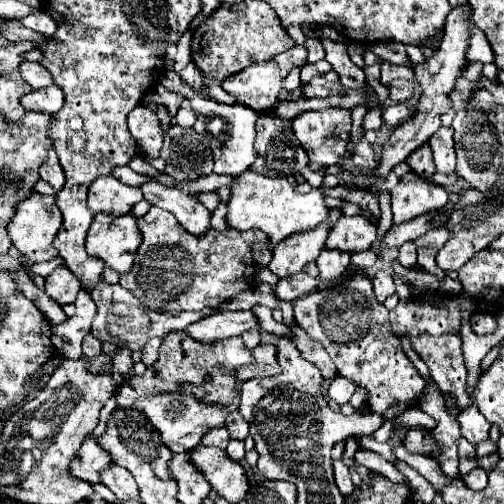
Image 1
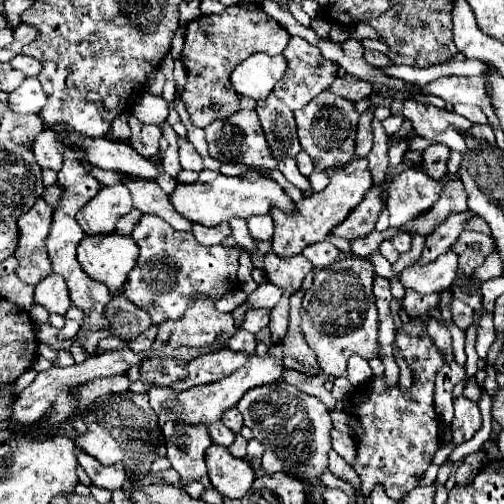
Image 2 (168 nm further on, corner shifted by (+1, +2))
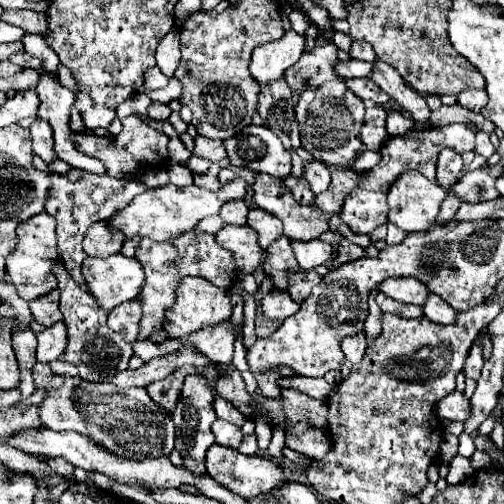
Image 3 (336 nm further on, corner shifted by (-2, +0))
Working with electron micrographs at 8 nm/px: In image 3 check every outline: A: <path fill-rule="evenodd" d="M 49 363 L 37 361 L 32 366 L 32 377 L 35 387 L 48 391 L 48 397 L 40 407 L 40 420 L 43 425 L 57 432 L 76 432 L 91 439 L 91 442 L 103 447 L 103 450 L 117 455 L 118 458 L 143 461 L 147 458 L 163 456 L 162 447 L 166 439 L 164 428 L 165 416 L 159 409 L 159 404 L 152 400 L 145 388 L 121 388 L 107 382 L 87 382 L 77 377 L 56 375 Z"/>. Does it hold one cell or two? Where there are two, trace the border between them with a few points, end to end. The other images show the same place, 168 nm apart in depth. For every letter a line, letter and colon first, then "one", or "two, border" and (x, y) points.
A: one

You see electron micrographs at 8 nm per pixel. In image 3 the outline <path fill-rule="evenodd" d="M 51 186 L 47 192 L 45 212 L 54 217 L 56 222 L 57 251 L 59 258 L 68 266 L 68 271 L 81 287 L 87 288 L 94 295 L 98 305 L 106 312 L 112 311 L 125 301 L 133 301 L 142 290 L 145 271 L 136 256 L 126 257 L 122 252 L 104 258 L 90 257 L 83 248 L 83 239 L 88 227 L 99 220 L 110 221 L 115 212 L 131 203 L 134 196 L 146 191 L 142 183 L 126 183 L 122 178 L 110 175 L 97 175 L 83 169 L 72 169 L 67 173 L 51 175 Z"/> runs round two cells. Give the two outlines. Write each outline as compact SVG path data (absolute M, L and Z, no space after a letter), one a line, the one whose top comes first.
M72 169L67 173L51 175L51 186L47 192L45 212L54 217L56 222L57 251L59 258L68 266L68 271L77 280L81 287L87 288L86 280L81 273L82 262L87 255L83 248L83 239L88 227L99 220L110 221L115 212L120 212L123 207L131 203L134 196L146 191L142 183L132 181L126 183L122 178L110 175L97 175L83 169Z
M122 252L104 258L87 256L82 262L81 273L86 280L87 290L91 291L98 305L106 312L112 311L125 301L135 300L145 281L145 271L136 256L126 257Z

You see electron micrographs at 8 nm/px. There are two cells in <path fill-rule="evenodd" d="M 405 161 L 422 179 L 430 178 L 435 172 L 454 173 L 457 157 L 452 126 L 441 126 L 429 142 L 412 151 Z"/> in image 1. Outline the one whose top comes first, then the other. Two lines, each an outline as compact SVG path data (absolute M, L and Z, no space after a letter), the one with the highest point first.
M441 126L430 138L429 147L433 151L436 172L448 174L456 171L457 157L452 126Z
M429 142L412 151L405 161L410 166L410 169L422 179L430 178L436 172L433 151L429 147Z

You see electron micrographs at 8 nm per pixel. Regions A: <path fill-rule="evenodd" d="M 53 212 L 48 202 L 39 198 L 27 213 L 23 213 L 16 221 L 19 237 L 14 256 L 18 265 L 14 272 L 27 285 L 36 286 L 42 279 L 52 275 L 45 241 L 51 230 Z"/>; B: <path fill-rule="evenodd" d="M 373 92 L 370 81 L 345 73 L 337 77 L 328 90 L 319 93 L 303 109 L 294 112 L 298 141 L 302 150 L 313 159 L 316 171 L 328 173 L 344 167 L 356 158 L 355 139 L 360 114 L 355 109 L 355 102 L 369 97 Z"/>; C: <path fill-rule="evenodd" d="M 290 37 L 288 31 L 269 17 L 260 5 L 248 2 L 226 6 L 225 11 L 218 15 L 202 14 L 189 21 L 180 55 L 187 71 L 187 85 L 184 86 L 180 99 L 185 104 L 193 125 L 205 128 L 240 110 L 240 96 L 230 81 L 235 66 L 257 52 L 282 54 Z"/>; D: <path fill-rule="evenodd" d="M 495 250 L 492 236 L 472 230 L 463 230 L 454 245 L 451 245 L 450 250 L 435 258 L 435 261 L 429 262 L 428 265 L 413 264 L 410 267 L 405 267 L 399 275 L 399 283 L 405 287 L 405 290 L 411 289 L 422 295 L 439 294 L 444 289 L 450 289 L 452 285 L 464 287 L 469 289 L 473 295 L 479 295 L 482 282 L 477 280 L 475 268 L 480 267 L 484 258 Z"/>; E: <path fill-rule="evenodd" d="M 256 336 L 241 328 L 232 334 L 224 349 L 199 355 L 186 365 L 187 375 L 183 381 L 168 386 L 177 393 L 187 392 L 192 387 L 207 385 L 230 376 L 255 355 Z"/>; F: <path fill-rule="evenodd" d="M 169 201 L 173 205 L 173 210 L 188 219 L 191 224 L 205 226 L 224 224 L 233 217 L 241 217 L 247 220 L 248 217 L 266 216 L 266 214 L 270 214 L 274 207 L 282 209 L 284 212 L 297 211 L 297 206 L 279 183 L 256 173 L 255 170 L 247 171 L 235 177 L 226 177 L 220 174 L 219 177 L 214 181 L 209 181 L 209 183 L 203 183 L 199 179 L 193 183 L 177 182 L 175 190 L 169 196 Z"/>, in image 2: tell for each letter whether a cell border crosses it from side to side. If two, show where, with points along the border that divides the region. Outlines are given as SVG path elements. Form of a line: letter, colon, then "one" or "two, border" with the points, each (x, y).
A: one
B: two, border (328, 90), (349, 98), (354, 102)
C: one
D: two, border (450, 251), (457, 255), (457, 270), (452, 284)
E: two, border (225, 346), (235, 352), (250, 355)
F: one

